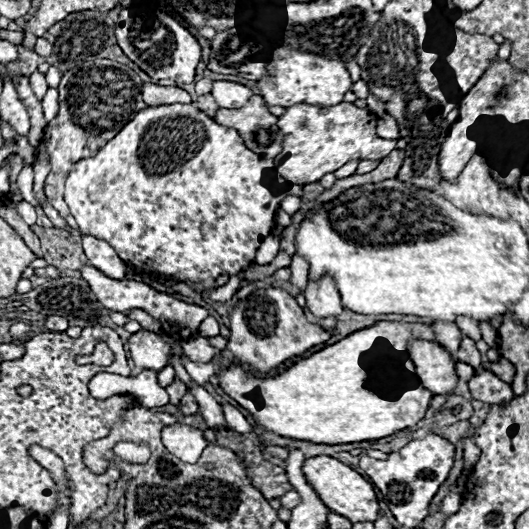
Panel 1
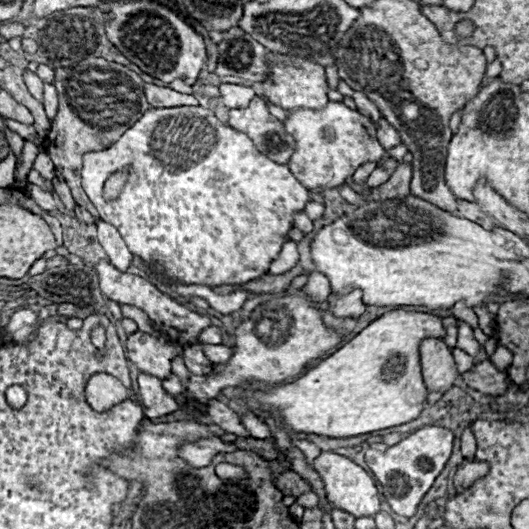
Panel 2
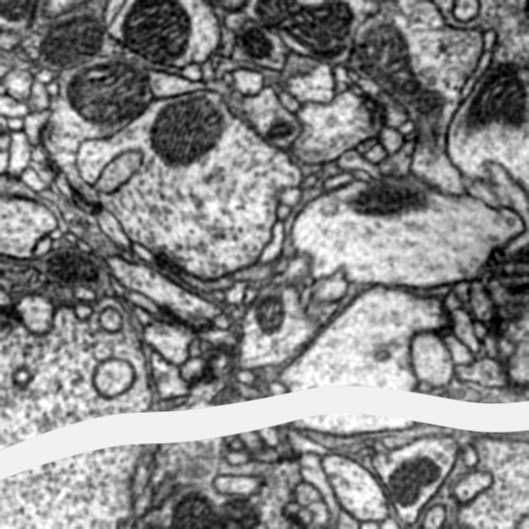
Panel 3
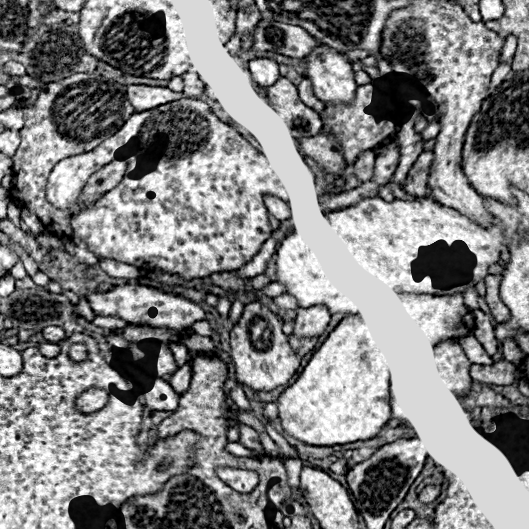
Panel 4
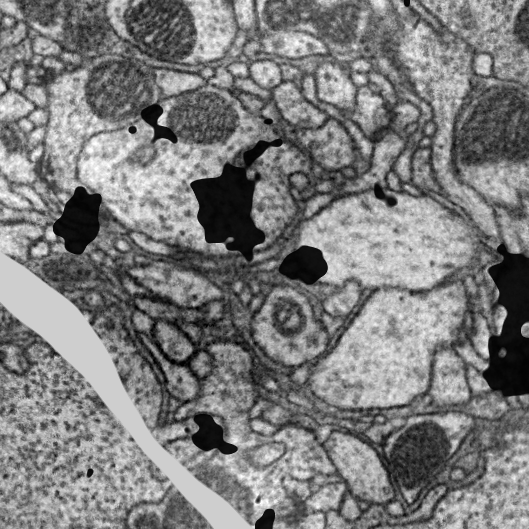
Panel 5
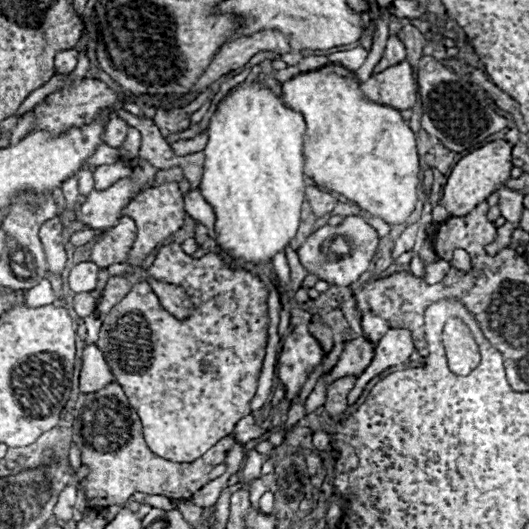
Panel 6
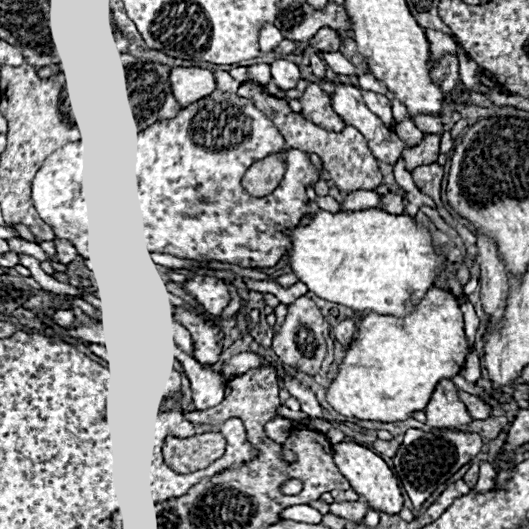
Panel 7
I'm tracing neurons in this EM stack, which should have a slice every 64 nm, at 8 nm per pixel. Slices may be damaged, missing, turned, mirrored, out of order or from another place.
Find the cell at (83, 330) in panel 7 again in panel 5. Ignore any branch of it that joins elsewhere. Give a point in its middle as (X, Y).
(141, 321)

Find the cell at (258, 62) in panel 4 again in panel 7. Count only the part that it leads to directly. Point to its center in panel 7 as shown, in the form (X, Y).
(285, 75)

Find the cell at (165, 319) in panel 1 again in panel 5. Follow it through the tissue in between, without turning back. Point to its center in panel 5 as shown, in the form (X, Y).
(166, 281)

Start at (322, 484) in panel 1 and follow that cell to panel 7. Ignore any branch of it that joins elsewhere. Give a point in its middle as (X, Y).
(369, 474)

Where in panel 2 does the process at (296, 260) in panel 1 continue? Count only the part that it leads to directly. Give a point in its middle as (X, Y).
(318, 287)

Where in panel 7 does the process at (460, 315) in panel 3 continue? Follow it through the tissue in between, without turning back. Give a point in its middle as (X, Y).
(471, 372)

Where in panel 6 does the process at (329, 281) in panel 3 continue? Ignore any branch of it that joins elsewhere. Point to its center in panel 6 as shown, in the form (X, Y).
(322, 202)

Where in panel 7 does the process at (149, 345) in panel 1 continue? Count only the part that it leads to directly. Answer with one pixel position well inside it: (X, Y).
(209, 340)

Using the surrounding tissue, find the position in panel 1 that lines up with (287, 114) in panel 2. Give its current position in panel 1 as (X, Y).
(292, 113)

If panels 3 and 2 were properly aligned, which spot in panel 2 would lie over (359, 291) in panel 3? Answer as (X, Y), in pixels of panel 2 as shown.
(376, 312)

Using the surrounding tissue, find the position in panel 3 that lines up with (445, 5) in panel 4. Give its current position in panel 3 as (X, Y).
(420, 13)

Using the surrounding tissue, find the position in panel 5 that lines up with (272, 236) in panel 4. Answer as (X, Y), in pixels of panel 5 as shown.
(299, 216)

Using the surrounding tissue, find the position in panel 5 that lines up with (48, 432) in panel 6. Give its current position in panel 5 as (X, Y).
(114, 33)

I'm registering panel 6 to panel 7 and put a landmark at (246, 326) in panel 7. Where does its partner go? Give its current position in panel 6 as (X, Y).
(331, 314)

